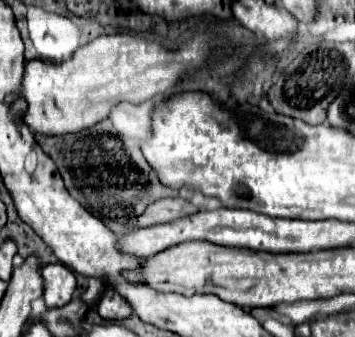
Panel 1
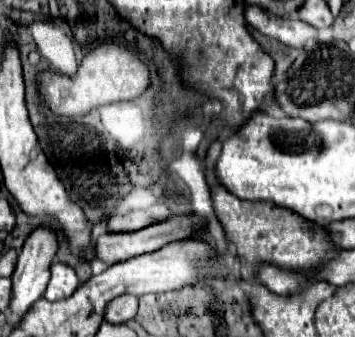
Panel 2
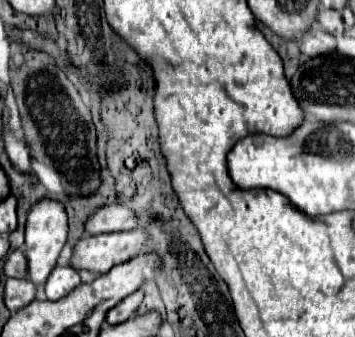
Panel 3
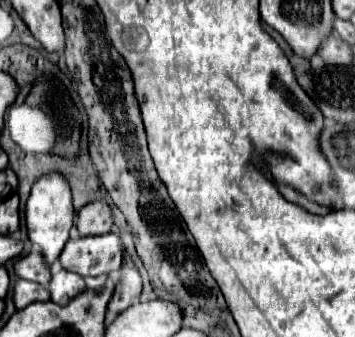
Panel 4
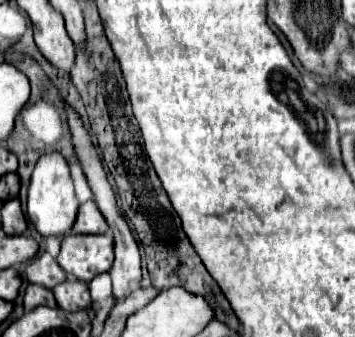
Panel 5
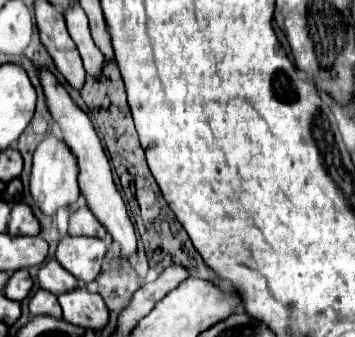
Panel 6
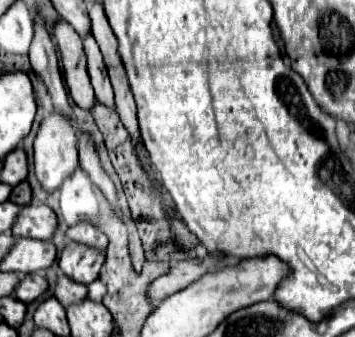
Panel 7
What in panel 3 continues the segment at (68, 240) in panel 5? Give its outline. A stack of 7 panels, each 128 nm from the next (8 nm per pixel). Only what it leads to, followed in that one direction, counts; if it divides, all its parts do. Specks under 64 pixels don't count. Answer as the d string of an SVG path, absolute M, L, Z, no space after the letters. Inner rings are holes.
M146 230L112 232L98 236L84 236L76 242L72 252L72 268L108 272L116 264L124 264L148 246Z

